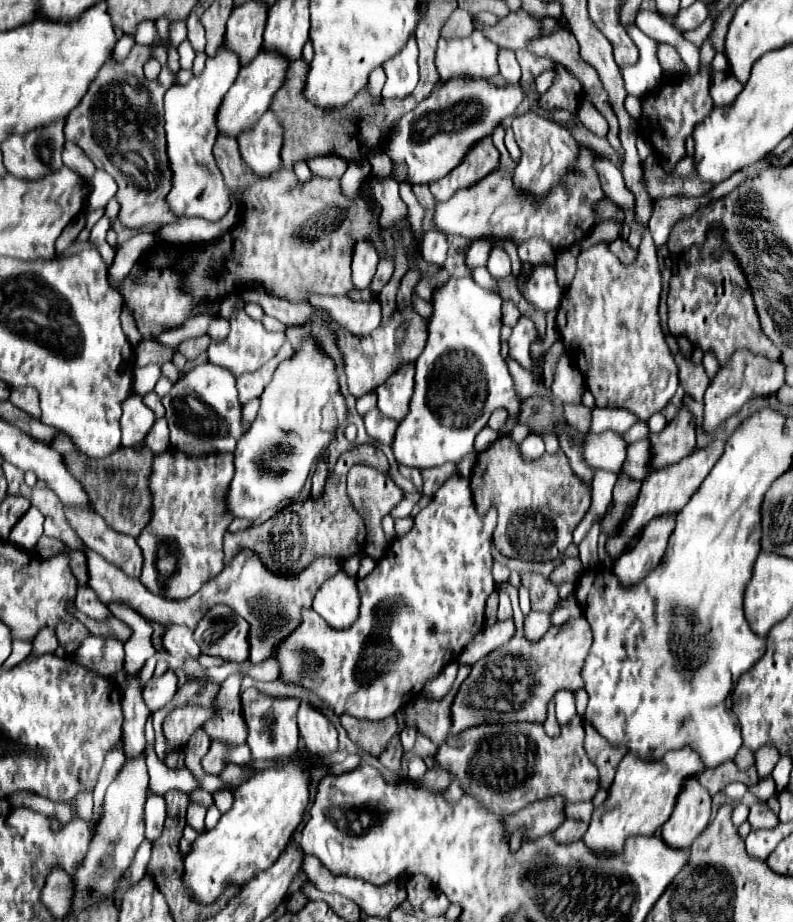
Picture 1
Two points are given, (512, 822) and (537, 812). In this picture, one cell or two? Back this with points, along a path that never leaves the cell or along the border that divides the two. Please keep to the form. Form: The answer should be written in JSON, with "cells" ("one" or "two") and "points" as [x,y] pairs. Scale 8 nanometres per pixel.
{"cells":"one","points":[[524,814]]}

